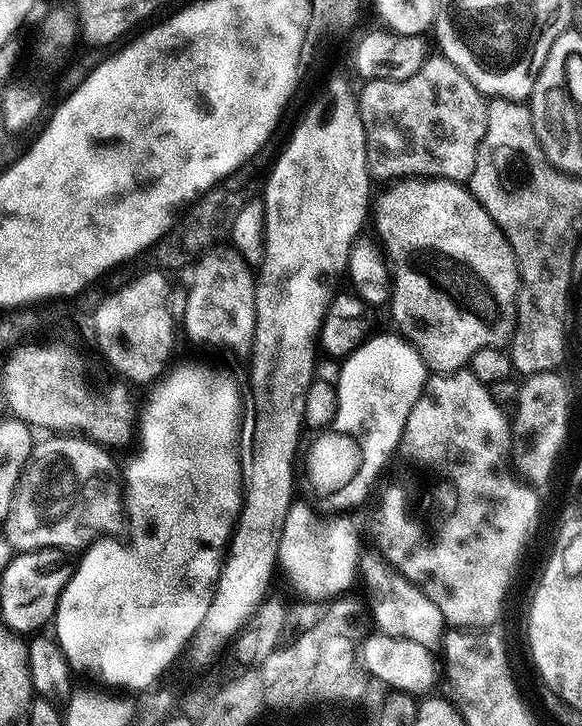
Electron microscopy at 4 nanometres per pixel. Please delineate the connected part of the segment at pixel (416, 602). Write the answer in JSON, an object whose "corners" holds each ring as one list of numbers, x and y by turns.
{"corners":[[379,551,363,557,359,563,362,573,362,584,368,591,368,600,372,603,372,620,385,636,406,638,410,642,418,642,422,646,435,649,443,641,446,625,442,618,442,610,422,594,418,585,411,584,401,572,396,571]]}

